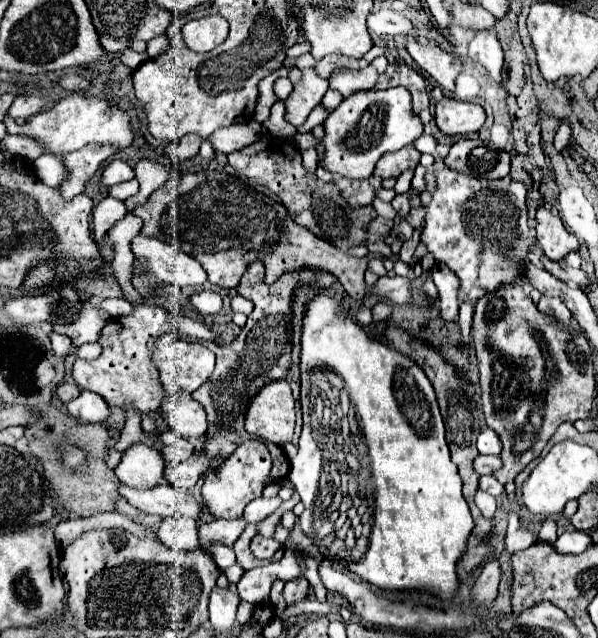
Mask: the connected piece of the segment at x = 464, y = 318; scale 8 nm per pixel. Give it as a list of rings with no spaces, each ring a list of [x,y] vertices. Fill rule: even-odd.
[[[461,305],[461,311],[459,311],[459,331],[461,331],[461,341],[463,345],[469,343],[469,329],[471,329],[471,317],[473,317],[473,305]]]

